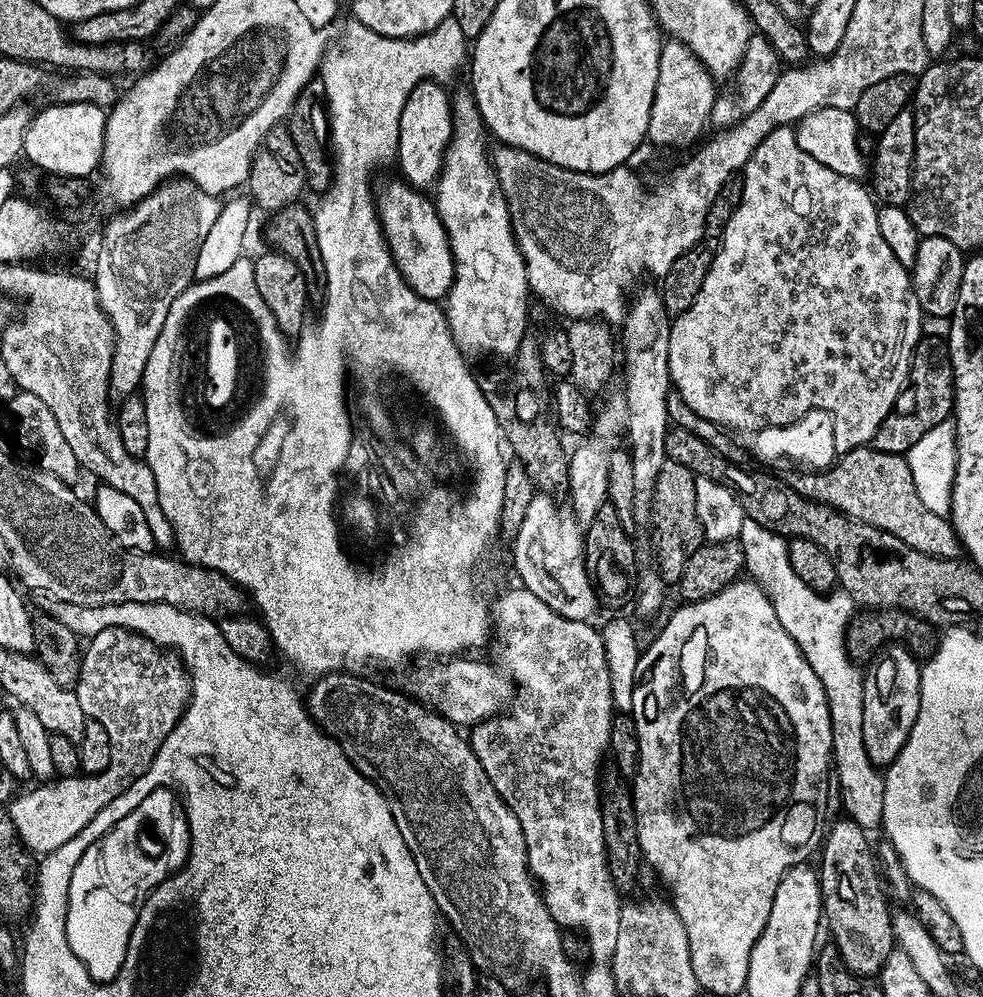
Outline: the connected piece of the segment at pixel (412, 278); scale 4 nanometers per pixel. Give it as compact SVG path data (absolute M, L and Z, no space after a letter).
M388 184L384 193L381 196L379 193L378 196L378 215L392 261L395 262L396 269L404 275L404 281L420 296L428 296L432 288L432 268L436 268L437 297L447 296L454 278L454 262L448 245L448 235L436 212L435 203L429 197L427 200L411 184Z

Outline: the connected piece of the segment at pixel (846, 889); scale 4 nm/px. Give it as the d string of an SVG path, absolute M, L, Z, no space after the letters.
M842 818L826 836L827 832L818 863L823 923L827 931L828 928L832 931L831 943L853 976L879 977L886 958L894 950L892 912L888 908L889 897L882 885L874 848L868 845L869 833L855 821Z

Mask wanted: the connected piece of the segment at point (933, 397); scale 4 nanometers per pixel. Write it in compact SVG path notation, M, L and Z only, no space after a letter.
M925 335L912 353L910 389L912 388L912 412L894 410L878 426L871 447L880 452L906 454L920 438L925 437L934 426L947 421L954 412L956 388L952 384L952 363L948 357L948 346L943 339Z

